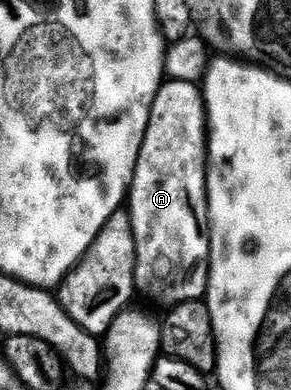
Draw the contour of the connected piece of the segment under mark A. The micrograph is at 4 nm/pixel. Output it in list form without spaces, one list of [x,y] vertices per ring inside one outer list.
[[[168,81],[154,97],[142,149],[134,169],[132,185],[126,200],[126,214],[132,221],[132,237],[136,246],[135,290],[144,299],[163,309],[195,303],[205,298],[208,289],[208,240],[202,223],[196,220],[192,194],[206,178],[206,112],[201,88],[195,83]]]

